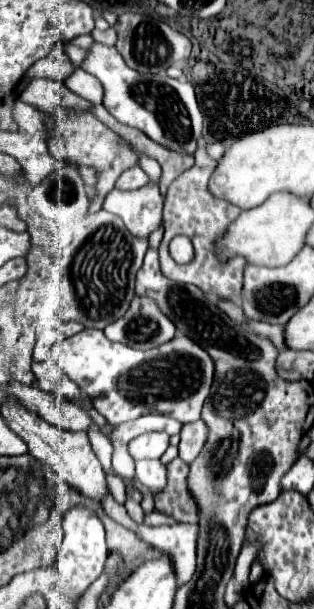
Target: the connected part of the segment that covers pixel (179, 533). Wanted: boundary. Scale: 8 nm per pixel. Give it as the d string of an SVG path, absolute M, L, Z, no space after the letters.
M170 524L170 526L156 526L156 528L142 528L144 540L166 552L174 566L178 576L178 586L188 582L196 570L196 540L198 540L198 524Z

